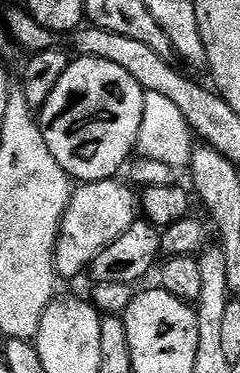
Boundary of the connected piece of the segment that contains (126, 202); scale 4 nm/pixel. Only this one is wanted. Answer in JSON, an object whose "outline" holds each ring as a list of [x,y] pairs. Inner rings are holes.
{"outline":[[[115,178],[99,179],[96,183],[80,183],[73,190],[71,199],[68,200],[68,208],[64,210],[64,216],[60,222],[60,232],[56,235],[56,254],[54,256],[54,271],[57,276],[64,279],[76,279],[80,274],[87,272],[92,263],[102,253],[106,245],[110,245],[126,229],[130,229],[132,223],[138,219],[138,195],[127,182],[116,183]]]}

